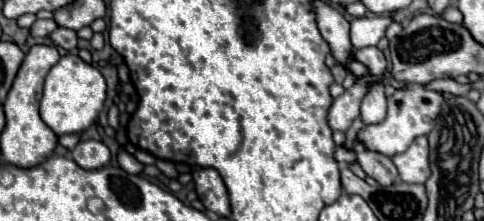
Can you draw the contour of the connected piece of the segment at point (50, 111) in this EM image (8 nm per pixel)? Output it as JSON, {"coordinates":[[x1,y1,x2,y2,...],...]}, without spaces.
{"coordinates":[[78,55,62,57,48,73,44,81,44,95,40,101,40,117,42,121,56,133,80,133,86,131,98,117,106,99,106,81,102,73,84,63]]}

